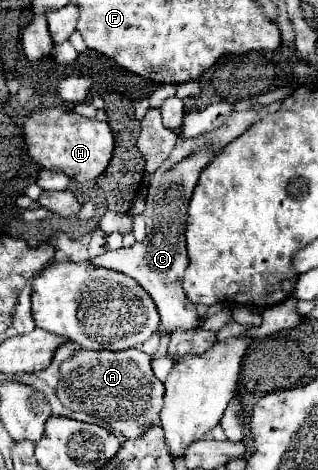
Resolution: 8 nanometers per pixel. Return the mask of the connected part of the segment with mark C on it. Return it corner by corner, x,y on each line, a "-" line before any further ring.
210,149
198,151
164,173
158,193
154,197
154,227
152,227
154,231
150,231
150,235
146,235
142,243
134,243
132,247
120,247
116,251
106,251
104,255
92,259
92,263
98,267
114,269
136,279
136,283
140,283
140,287
144,287
144,291
148,291
148,295
156,303
160,323
166,333
172,333
178,327
196,329
200,321
200,315
196,313
196,305
190,303
182,291
184,269
188,265
184,231
186,231
186,213
188,213
190,195
196,187
200,171
208,165
210,157
212,157

